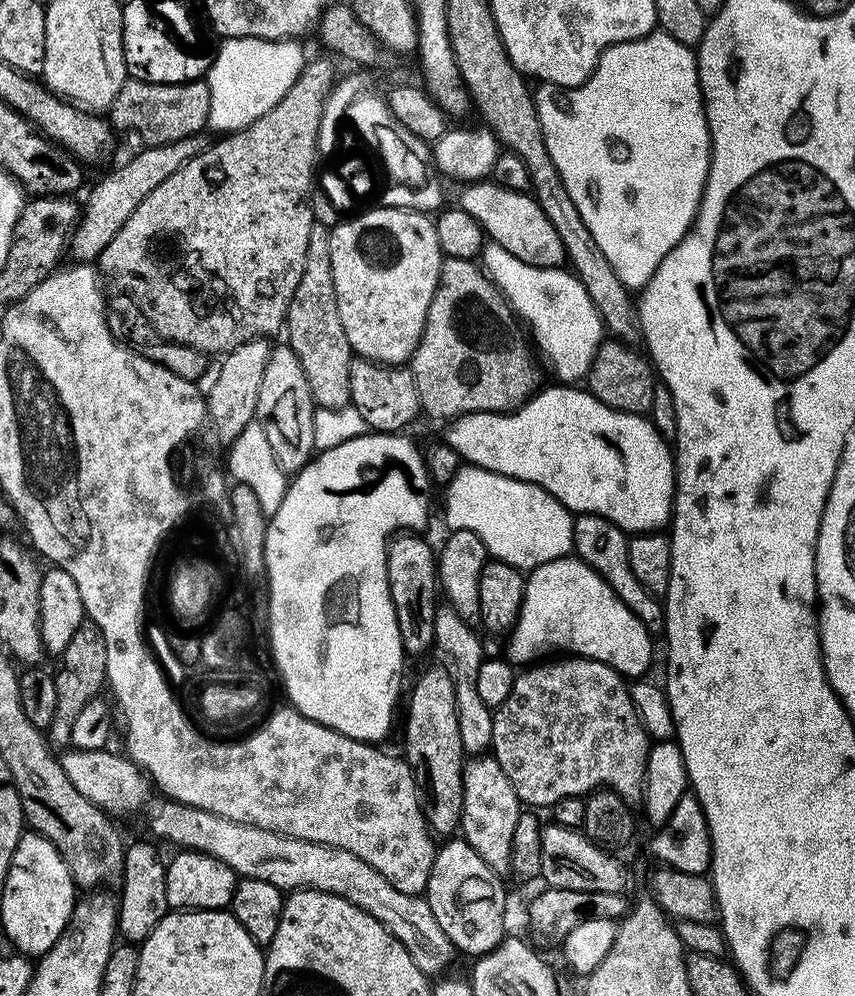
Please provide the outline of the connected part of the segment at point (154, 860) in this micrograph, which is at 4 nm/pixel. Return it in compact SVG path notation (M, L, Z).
M140 840L137 844L129 843L124 849L122 879L119 881L117 920L118 932L125 941L143 942L145 938L162 922L170 909L166 898L166 860L152 844Z

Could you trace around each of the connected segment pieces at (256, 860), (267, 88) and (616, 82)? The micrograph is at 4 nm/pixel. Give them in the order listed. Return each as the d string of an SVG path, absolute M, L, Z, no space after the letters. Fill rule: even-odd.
M149 799L144 806L144 815L146 814L148 826L154 835L178 844L176 846L180 848L209 853L220 861L226 862L239 877L257 878L262 882L270 882L272 886L278 886L283 892L314 888L320 892L330 892L335 896L346 898L354 906L366 910L366 914L378 918L378 922L382 922L382 926L386 926L386 930L394 934L394 938L402 942L402 946L406 946L410 958L414 958L418 970L422 970L425 976L436 978L449 971L448 963L451 962L452 956L454 957L454 949L450 938L442 934L442 926L438 926L438 918L434 918L434 910L430 910L427 899L423 895L402 894L402 890L391 886L390 882L378 873L378 870L374 870L368 862L363 862L362 858L358 858L356 854L351 854L340 847L331 847L329 844L306 842L305 839L279 835L262 827L250 826L248 823L234 822L224 816L176 801L159 799Z
M238 36L223 41L220 53L212 64L212 69L207 69L206 83L210 94L210 106L208 107L209 129L220 132L216 134L231 134L239 129L253 124L262 114L266 114L278 101L290 90L290 86L298 77L306 63L306 56L300 53L296 42L277 42L274 40L263 40L253 36Z
M655 30L648 36L640 37L637 40L622 41L621 44L610 45L601 54L596 68L584 84L577 88L566 88L561 90L549 83L541 83L540 89L534 92L536 112L540 118L541 134L544 135L546 150L553 160L553 165L557 168L557 174L568 191L569 198L576 196L573 204L581 216L582 222L589 228L593 235L594 242L598 244L598 249L602 250L607 262L613 268L614 274L629 290L643 289L644 285L650 282L650 278L658 270L662 258L678 246L678 242L687 232L690 231L696 222L696 211L700 209L700 200L704 196L704 187L708 181L708 165L712 162L712 134L708 131L708 114L706 111L706 101L704 93L700 90L700 70L698 67L698 56L691 47L676 41L670 34L661 30ZM625 236L629 244L623 248L619 240Z

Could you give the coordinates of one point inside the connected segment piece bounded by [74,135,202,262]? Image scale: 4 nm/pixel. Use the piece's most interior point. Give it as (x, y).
(114, 197)

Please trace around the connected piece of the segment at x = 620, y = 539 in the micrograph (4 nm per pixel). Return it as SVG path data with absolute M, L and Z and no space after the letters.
M579 513L573 519L573 547L579 559L595 568L609 586L615 590L615 594L625 606L630 609L649 632L658 634L664 627L664 609L661 601L648 588L642 586L634 572L630 568L629 537L623 529L617 527L612 520L592 513Z

